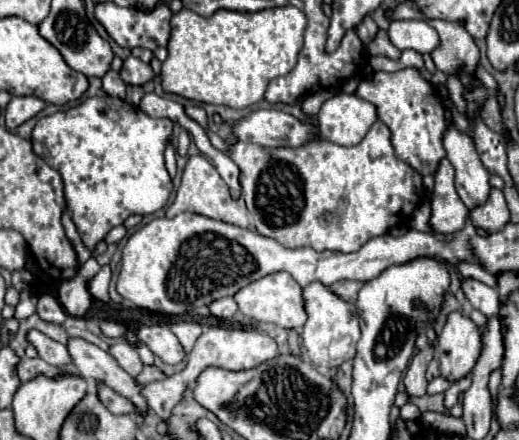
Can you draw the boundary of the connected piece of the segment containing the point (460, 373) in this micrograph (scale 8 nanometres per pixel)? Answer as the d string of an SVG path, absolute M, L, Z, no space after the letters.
M450 313L442 335L438 337L440 375L452 383L466 377L480 357L480 333L462 313Z

